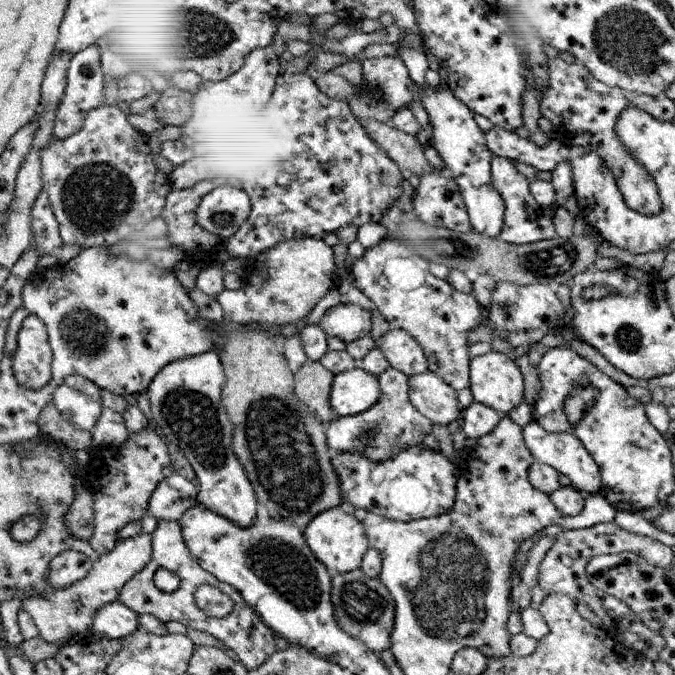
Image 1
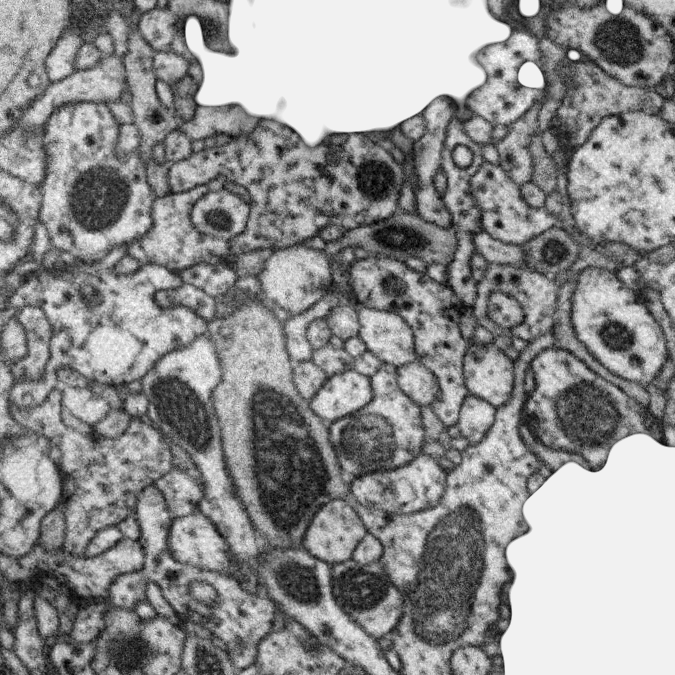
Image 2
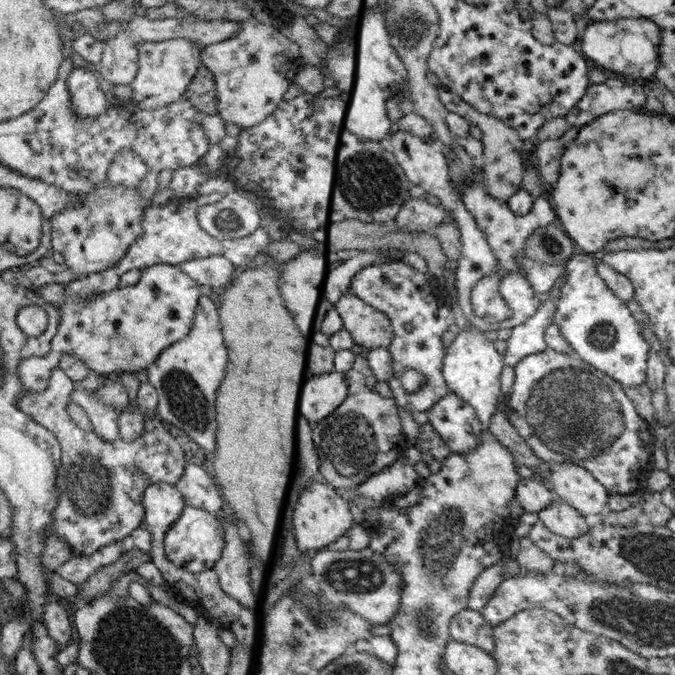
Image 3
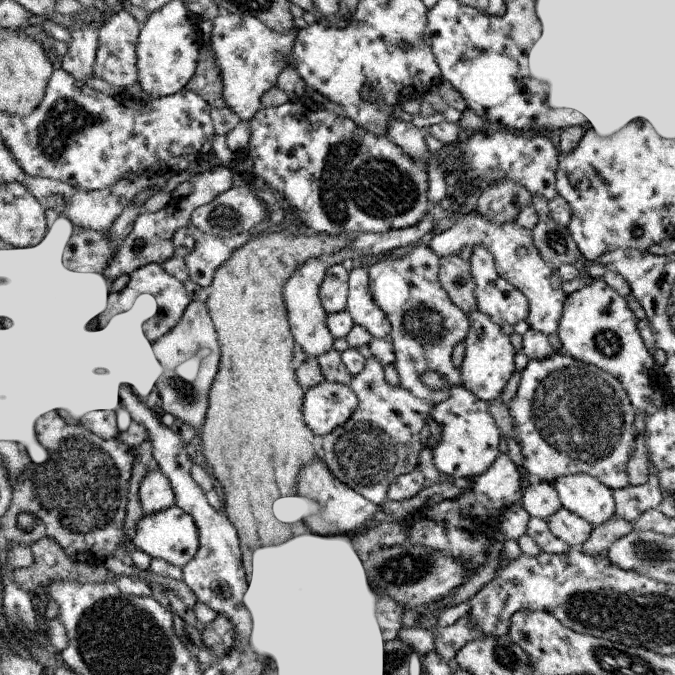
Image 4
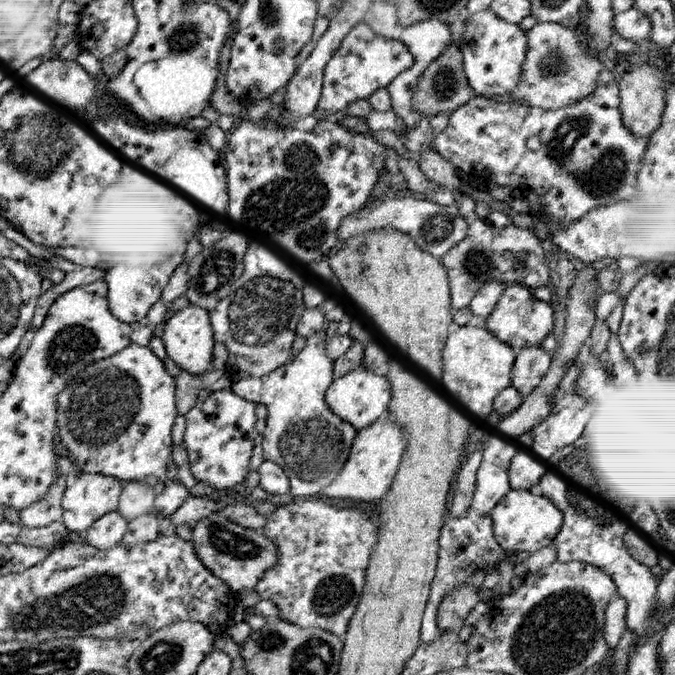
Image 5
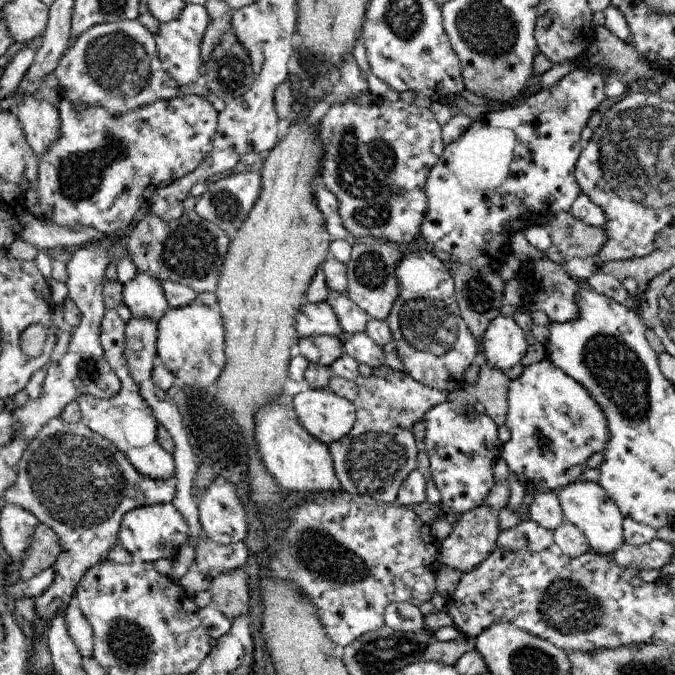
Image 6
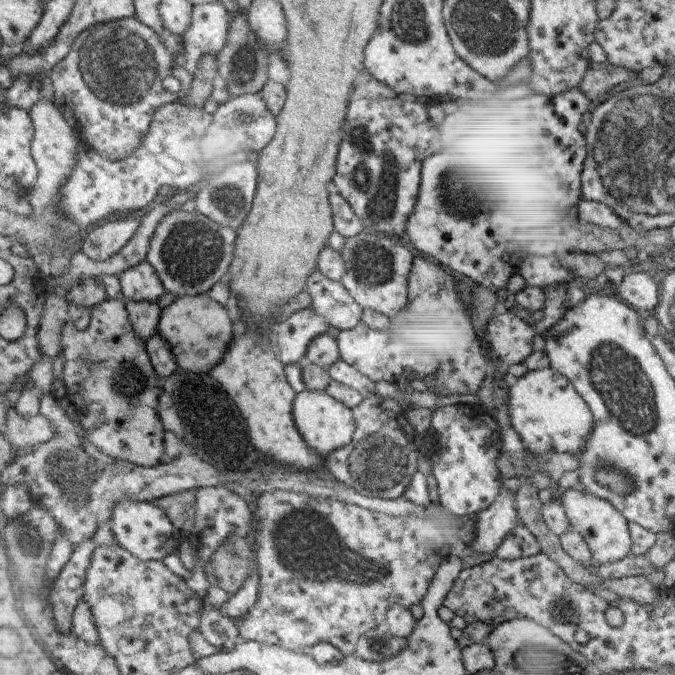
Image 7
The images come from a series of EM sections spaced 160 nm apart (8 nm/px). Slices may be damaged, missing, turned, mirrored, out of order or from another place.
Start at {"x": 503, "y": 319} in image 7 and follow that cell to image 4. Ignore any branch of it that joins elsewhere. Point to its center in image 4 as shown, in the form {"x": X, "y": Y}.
{"x": 489, "y": 362}

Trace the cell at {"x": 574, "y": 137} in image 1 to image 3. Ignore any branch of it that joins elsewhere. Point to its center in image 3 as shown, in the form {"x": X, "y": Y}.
{"x": 614, "y": 95}

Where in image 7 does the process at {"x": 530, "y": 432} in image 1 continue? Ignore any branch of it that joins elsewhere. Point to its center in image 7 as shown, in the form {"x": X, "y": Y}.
{"x": 603, "y": 526}

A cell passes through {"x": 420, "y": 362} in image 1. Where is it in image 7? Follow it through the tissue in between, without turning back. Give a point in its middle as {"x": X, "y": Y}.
{"x": 377, "y": 275}

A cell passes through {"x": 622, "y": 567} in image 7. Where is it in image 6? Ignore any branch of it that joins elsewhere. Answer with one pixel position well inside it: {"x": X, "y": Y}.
{"x": 657, "y": 554}

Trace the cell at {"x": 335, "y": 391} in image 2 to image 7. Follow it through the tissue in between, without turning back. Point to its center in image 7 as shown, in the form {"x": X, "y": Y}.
{"x": 327, "y": 425}

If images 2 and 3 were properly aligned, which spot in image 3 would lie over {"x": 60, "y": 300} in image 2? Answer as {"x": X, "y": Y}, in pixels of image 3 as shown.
{"x": 67, "y": 301}

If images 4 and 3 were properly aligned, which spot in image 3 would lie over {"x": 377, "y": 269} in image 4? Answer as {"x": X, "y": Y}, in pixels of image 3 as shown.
{"x": 365, "y": 267}

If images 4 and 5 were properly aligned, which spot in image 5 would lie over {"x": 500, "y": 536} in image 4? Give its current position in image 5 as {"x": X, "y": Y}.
{"x": 179, "y": 529}

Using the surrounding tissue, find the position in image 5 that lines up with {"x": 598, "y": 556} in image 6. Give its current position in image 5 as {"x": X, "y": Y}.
{"x": 79, "y": 552}

